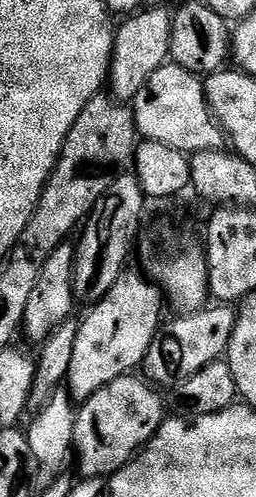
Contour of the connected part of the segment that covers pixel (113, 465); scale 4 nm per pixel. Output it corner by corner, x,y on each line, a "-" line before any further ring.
131,373
104,385
77,408
72,451
78,454
82,479
106,479
142,450
168,418
168,403
162,395
145,378

